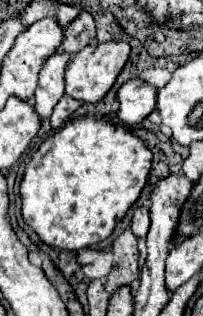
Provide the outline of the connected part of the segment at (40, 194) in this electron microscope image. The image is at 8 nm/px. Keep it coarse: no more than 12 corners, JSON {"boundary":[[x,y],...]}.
{"boundary":[[94,114],[34,152],[24,222],[72,252],[146,186],[142,138]]}

